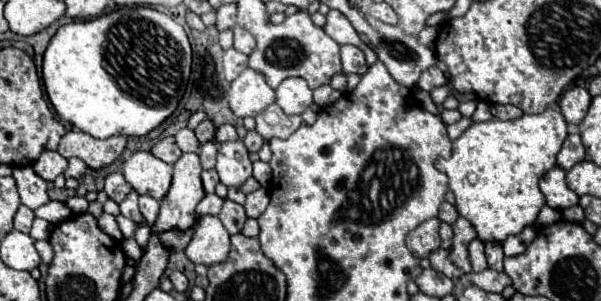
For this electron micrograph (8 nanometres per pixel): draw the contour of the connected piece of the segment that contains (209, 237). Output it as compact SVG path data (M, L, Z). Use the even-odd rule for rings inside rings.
M203 215L195 223L193 237L185 247L185 255L193 263L213 265L221 263L229 255L229 231L223 227L219 217Z

